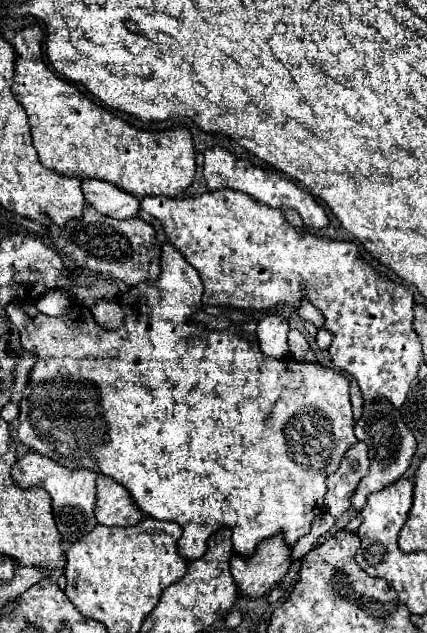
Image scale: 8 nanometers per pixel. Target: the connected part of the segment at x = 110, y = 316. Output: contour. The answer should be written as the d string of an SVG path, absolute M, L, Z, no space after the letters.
M96 303L96 307L90 309L94 319L106 327L106 329L118 329L122 325L122 309L118 303Z

